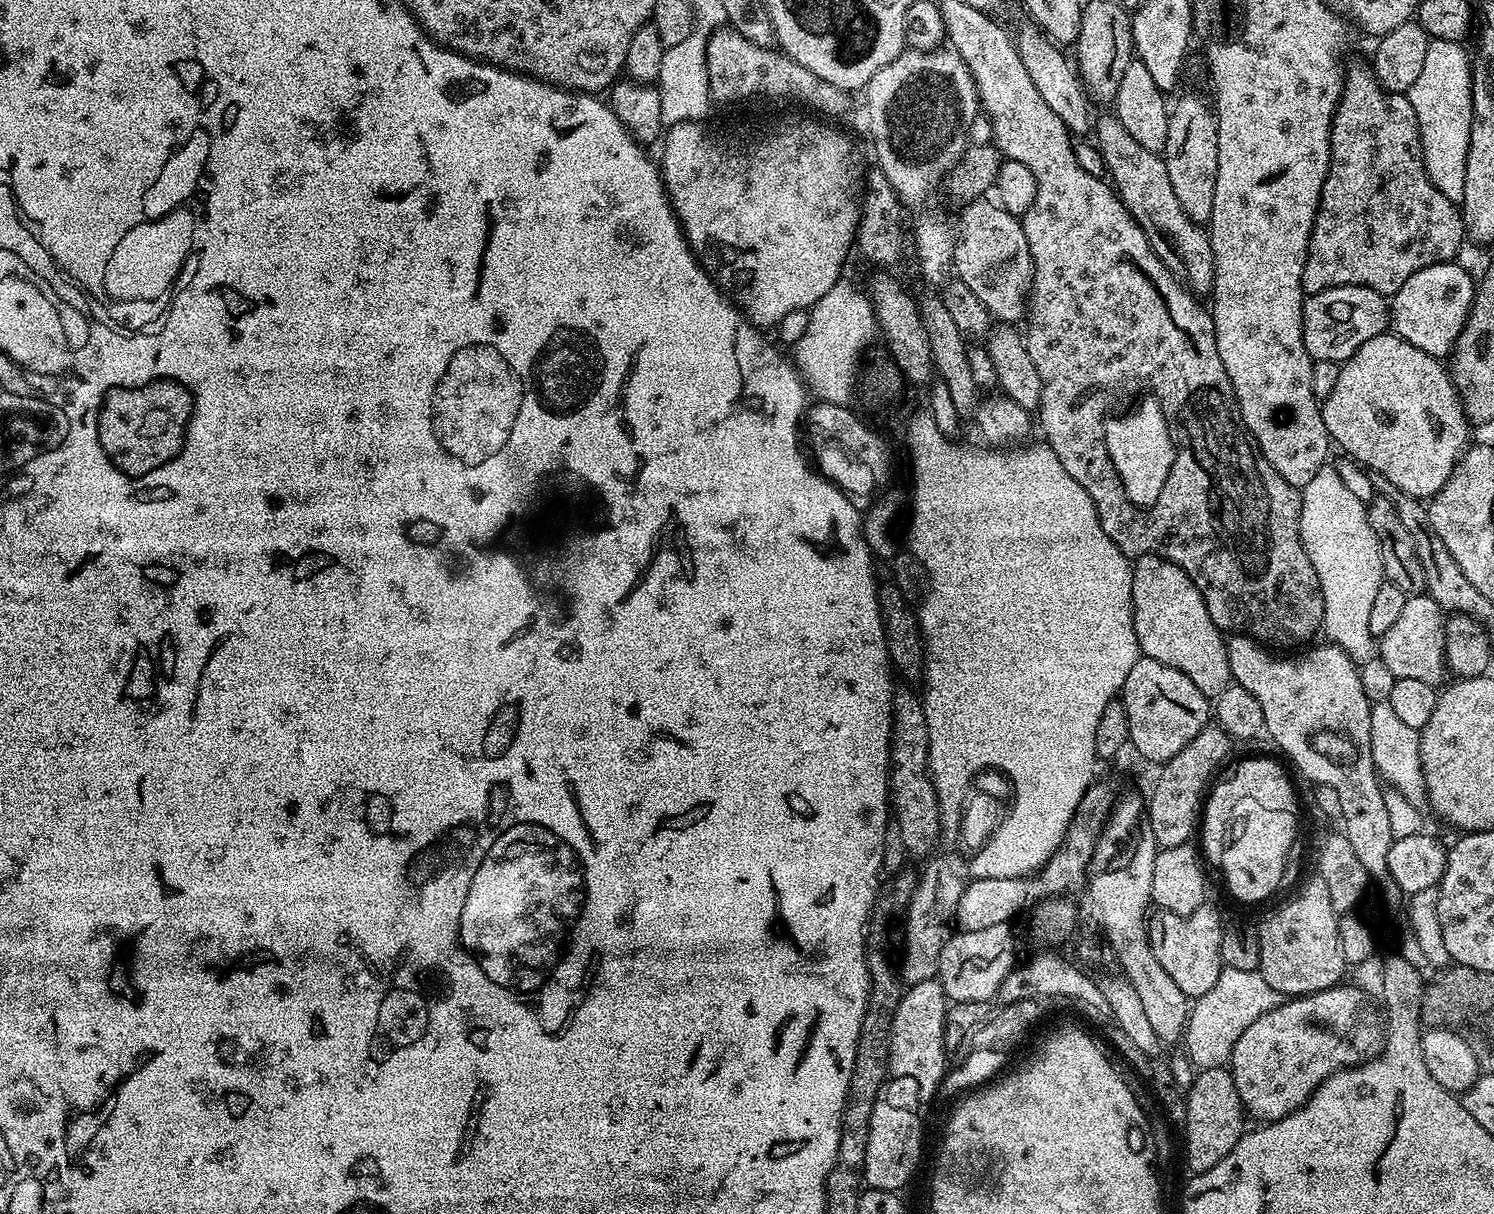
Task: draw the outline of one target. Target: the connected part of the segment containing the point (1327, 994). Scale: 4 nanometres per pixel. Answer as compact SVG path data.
M1348 982L1310 996L1288 998L1278 1007L1262 1014L1260 1018L1238 1038L1230 1061L1230 1071L1234 1086L1238 1086L1240 1100L1249 1117L1257 1116L1257 1121L1271 1122L1286 1118L1298 1110L1318 1090L1318 1086L1328 1076L1342 1068L1354 1068L1365 1060L1380 1055L1386 1041L1386 1028L1380 1024L1380 1016L1368 1005L1360 988L1351 988Z

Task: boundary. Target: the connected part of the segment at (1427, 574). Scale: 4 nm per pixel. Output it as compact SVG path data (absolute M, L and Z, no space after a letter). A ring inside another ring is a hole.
M1402 490L1392 492L1388 500L1394 506L1394 510L1398 510L1398 518L1402 518L1406 530L1410 530L1410 538L1414 538L1414 550L1418 550L1418 558L1422 562L1427 595L1432 596L1434 602L1438 602L1438 606L1443 608L1445 613L1464 612L1468 616L1475 615L1477 613L1475 604L1465 602L1465 600L1474 600L1477 597L1474 586L1470 586L1470 578L1462 574L1462 566L1458 566L1458 562L1450 558L1450 550L1446 550L1442 538L1438 538L1432 532L1427 507L1415 496L1406 494Z

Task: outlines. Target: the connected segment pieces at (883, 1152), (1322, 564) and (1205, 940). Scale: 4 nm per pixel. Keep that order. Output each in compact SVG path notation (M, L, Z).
M892 1076L887 1081L886 1088L887 1090L881 1091L880 1097L874 1102L874 1114L870 1114L870 1138L866 1142L863 1183L868 1188L899 1193L900 1188L906 1187L911 1182L912 1175L920 1164L920 1155L924 1152L924 1124L916 1113L922 1107L922 1101L918 1082L914 1082L914 1078Z
M1326 466L1306 482L1300 493L1300 541L1314 566L1316 583L1324 599L1322 632L1357 665L1377 655L1377 641L1370 634L1370 609L1378 590L1386 581L1382 550L1374 530L1370 530L1365 501L1350 494L1335 466Z
M1201 906L1189 916L1179 916L1173 912L1161 911L1153 915L1148 924L1148 941L1152 944L1159 965L1174 978L1175 985L1182 994L1197 998L1213 989L1222 969L1220 947L1225 925L1220 924L1220 912L1216 908Z

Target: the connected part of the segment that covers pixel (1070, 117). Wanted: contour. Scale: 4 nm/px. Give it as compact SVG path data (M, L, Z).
M1027 26L1015 37L1016 49L1022 58L1022 66L1026 66L1026 74L1030 74L1030 82L1038 86L1038 94L1062 118L1062 122L1068 127L1069 132L1079 134L1079 132L1091 133L1094 128L1094 111L1088 105L1090 101L1089 93L1082 83L1082 77L1074 67L1073 61L1063 56L1061 49L1053 41L1049 40L1039 28Z

